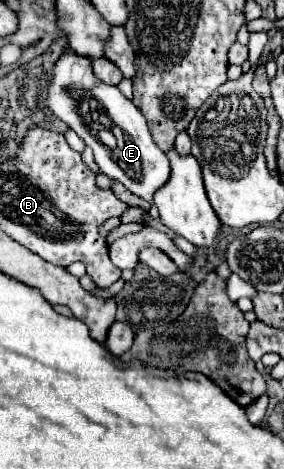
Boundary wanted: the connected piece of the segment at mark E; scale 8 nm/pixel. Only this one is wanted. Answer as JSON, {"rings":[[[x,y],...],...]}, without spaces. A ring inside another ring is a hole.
{"rings":[[[66,52],[58,60],[48,90],[48,106],[94,150],[100,172],[122,182],[132,194],[152,202],[154,192],[168,182],[168,156],[154,144],[146,118],[116,86],[102,84],[94,76],[88,58]]]}

